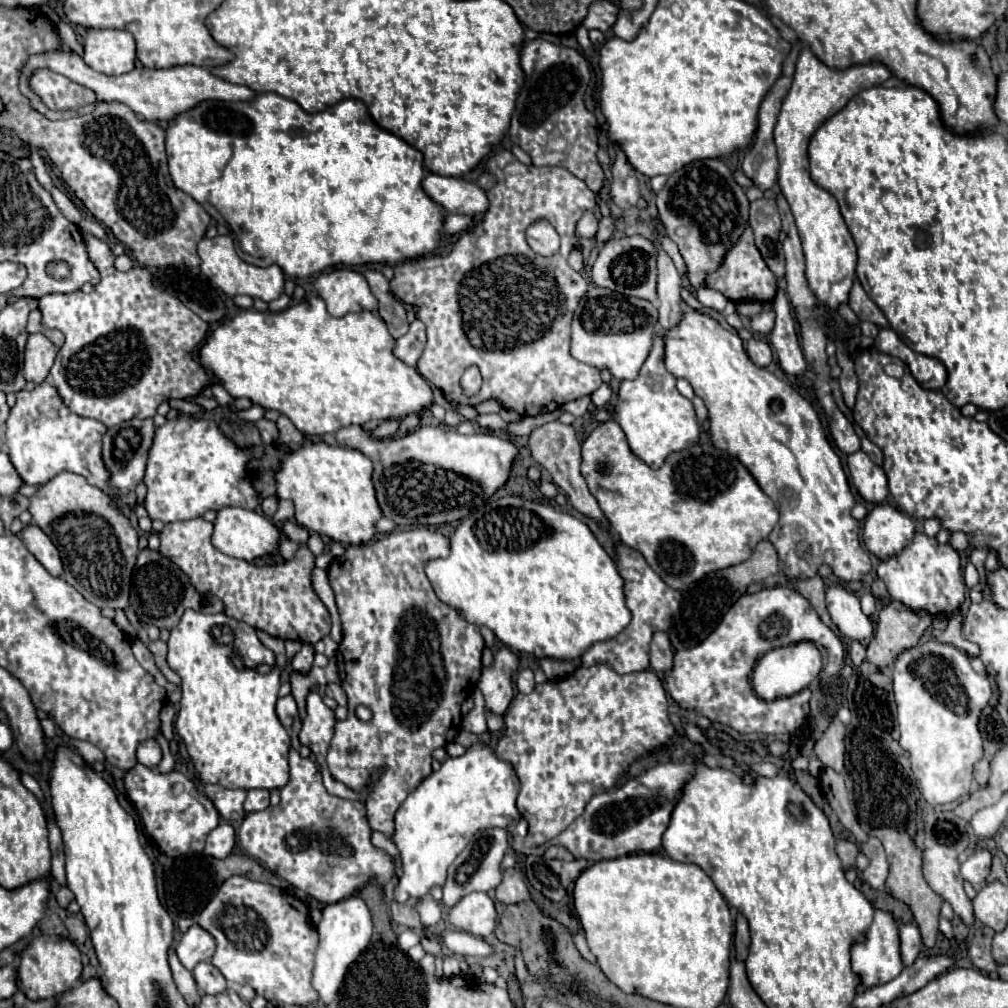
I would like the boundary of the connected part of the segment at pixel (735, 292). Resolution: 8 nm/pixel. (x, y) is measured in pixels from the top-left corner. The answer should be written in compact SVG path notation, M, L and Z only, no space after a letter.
M749 226L745 228L745 234L737 242L737 246L733 246L733 250L729 250L729 254L725 256L725 262L721 264L721 270L709 274L707 286L713 288L713 290L723 292L733 302L741 302L741 300L771 302L773 300L775 290L777 290L777 280L773 278L773 272L765 266L759 250L753 242L753 232L751 232Z

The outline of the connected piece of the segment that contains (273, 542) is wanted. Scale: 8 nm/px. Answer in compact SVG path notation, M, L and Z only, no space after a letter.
M223 508L217 512L213 544L227 556L241 558L241 560L255 560L255 558L271 556L271 554L279 552L279 542L281 542L279 528L273 524L271 518L267 518L255 510Z

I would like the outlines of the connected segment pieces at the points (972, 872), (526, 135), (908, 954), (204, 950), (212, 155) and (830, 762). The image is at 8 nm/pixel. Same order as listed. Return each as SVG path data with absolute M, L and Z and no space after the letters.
M979 848L975 856L971 856L967 862L961 864L961 876L967 882L971 882L975 890L981 890L987 880L989 868L991 868L991 852L985 848Z
M539 38L523 44L521 68L527 82L517 98L517 110L511 120L511 142L523 148L535 166L567 166L567 170L581 178L589 190L599 194L605 184L605 174L595 158L599 124L583 102L591 82L587 60L573 48L561 48Z
M901 924L899 926L899 940L901 940L901 960L905 966L911 966L921 950L921 934L915 924Z
M193 924L177 944L177 956L187 970L193 970L199 962L211 960L215 952L215 938L203 930L199 924Z
M257 94L251 102L203 102L195 106L193 110L179 114L175 120L171 120L171 126L167 128L167 156L169 156L169 172L179 190L185 190L189 196L193 196L197 202L209 202L217 208L217 212L225 218L229 224L231 234L237 240L237 252L239 256L253 264L253 266L281 266L283 272L291 278L309 278L317 272L323 272L333 266L359 266L368 264L399 264L405 260L421 258L429 252L433 252L439 246L445 210L433 202L425 190L421 188L423 178L427 176L427 170L423 166L423 154L409 146L405 140L397 138L395 134L383 130L377 126L377 122L369 116L367 106L361 100L343 100L323 112L309 114L305 112L297 102L283 98L279 94Z
M839 718L831 720L831 726L825 730L821 740L815 744L815 754L825 768L843 772L845 760L845 726Z

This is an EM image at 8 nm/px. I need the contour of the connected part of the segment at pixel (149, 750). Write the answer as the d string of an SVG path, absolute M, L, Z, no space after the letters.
M145 740L141 742L141 746L137 748L137 760L143 766L155 768L161 762L161 746L157 740Z

